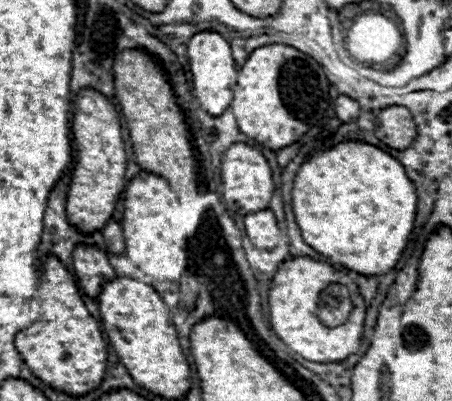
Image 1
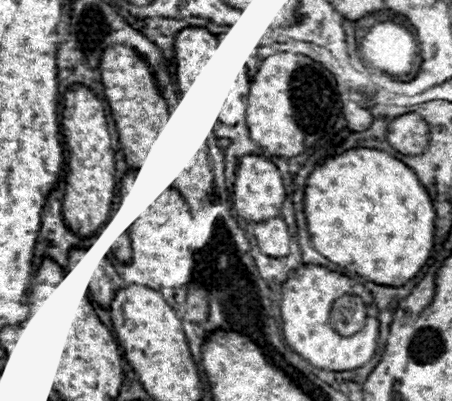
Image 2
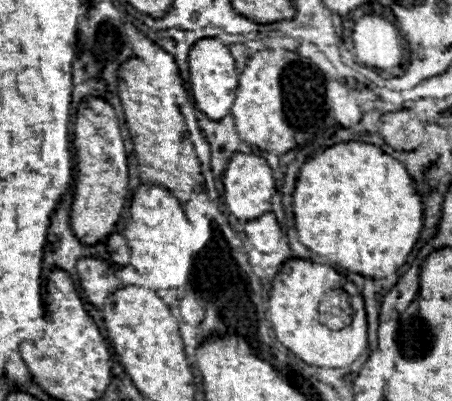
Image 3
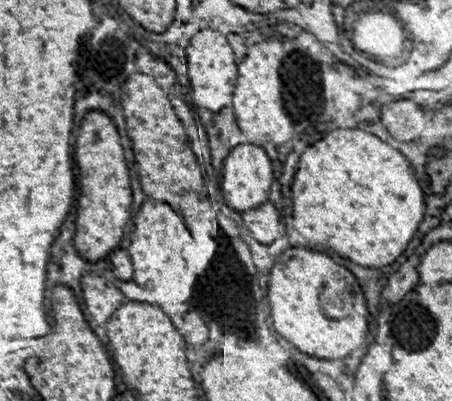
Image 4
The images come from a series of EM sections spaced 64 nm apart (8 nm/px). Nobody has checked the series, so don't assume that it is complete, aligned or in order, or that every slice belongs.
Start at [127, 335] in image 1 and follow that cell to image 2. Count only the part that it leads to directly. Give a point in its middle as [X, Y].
[152, 335]

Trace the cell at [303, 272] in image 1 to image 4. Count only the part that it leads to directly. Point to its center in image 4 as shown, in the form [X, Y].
[293, 284]

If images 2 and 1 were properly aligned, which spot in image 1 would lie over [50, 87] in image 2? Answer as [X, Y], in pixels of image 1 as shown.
[63, 94]

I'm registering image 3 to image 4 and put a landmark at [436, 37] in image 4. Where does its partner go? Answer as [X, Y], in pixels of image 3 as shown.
[438, 49]

